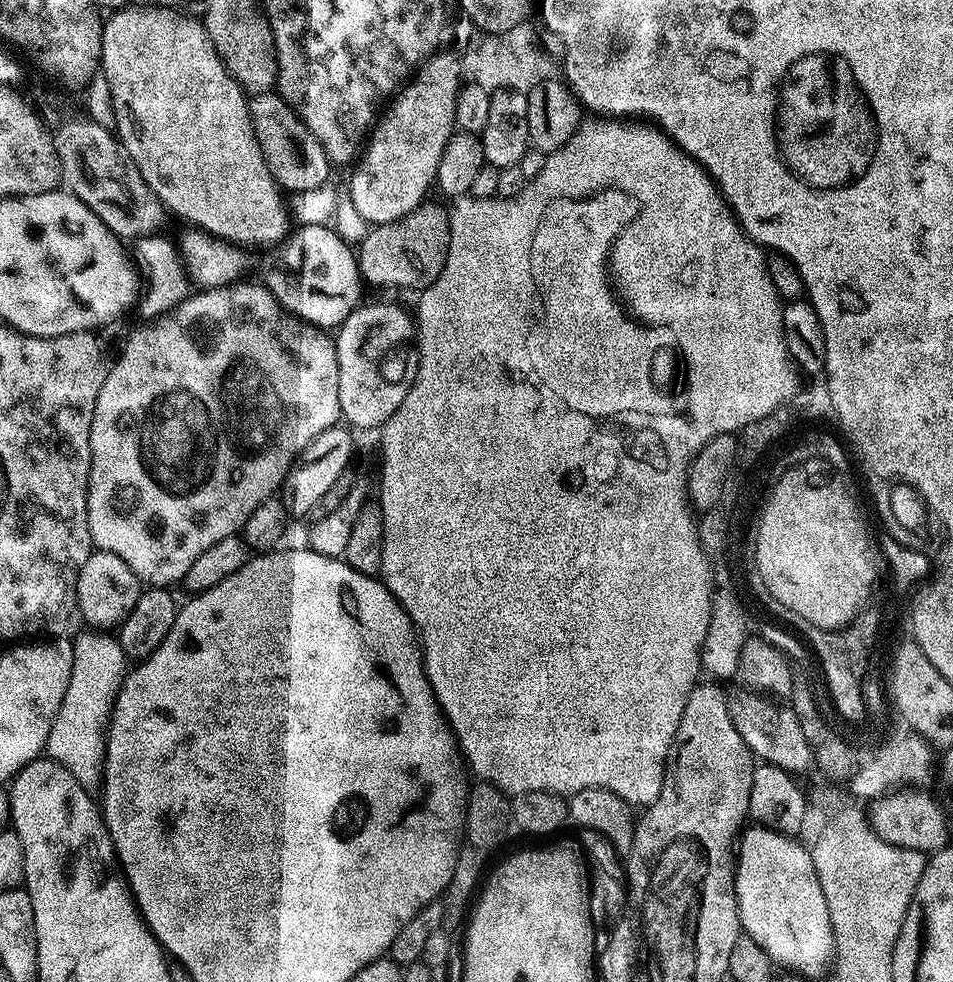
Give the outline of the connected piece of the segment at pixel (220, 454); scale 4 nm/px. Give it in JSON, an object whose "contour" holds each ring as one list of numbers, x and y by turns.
{"contour":[[235,282,225,288,210,288,199,291,199,295,191,295,184,303,175,308,169,314,162,316,152,324,149,328,138,333,132,341,124,348,124,353,120,356,120,361,114,363,108,369,108,376,102,382,102,390,98,390,98,402,94,406,94,422,90,426,90,450,92,451,92,469,90,470,90,478,88,479,88,525,90,526,90,534,92,535,93,545,101,552,109,552,110,554,118,554,118,558,122,558,122,562,126,562,126,566,130,566,130,570,134,570,134,574,140,579,141,585,151,586,154,588,168,588,172,584,179,585,183,581,184,575,190,570,190,566,198,558,198,554,203,554,205,550,210,550,210,546,214,546,218,542,222,542,222,538,230,538,237,535,243,529,244,524,250,518,250,514,254,514,254,510,258,510,258,506,262,506,262,502,273,499,281,491,284,479,288,476,290,466,298,458,298,454,302,450,306,450,306,446,310,446,310,442,314,438,318,438,318,434,322,434,322,430,333,427,337,423,340,416,340,399,338,398,338,386,340,385,340,367,338,366,338,358,336,357,335,339,325,329,316,328,312,324,300,320,291,312,285,310,279,302,273,297,272,293,264,287,263,283,242,284,243,282]]}

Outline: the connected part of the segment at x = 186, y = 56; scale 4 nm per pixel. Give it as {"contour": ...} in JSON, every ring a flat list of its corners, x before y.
{"contour":[[129,6,113,11,112,16,103,21,100,33,102,34,102,46,100,47,100,65,102,74,110,86,110,98,114,106,115,135,118,137,123,149,128,153,129,160,140,171,146,186,169,213,172,212,180,220,185,220,188,226,199,230,209,237,215,238,237,249,244,248,268,248,279,245,289,235,288,218,290,222,290,208,286,203,285,193,282,191,276,179,270,174,266,166,266,158,262,158,262,150,258,146,258,138,254,134,254,126,248,109,249,97,240,84,226,70,218,50,214,50,214,42,210,42,210,34,205,30,203,23,184,12,176,12,175,7,135,8]]}

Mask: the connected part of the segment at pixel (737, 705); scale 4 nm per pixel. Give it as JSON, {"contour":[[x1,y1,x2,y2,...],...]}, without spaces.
{"contour":[[743,690,729,699,728,709,734,722,734,730,742,734,742,742,752,752,757,761,773,764,782,770,791,772,793,776,803,777,803,772,813,771,814,748,809,744,806,734,802,734,802,726,795,712,779,708,779,703,765,698,751,690]]}

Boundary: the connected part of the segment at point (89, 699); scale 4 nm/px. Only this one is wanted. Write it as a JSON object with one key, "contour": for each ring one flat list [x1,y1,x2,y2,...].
{"contour":[[84,630,80,637,72,640,74,650,74,670,70,670,70,686,66,686,66,698,62,698,62,706,58,706,58,714,54,724,50,726,50,738,46,749,49,760,57,760,78,782,85,786,99,785,104,774,104,742,108,734,108,718,116,701,118,690,126,675,126,657,119,639,104,630]]}

